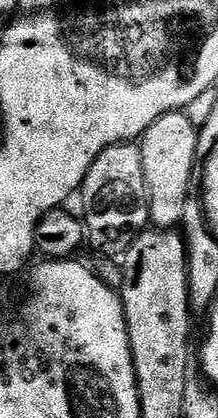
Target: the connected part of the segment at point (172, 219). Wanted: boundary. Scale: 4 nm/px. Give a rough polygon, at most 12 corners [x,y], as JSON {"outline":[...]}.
{"outline":[[184,111],[139,137],[153,228],[180,225],[199,164]]}

